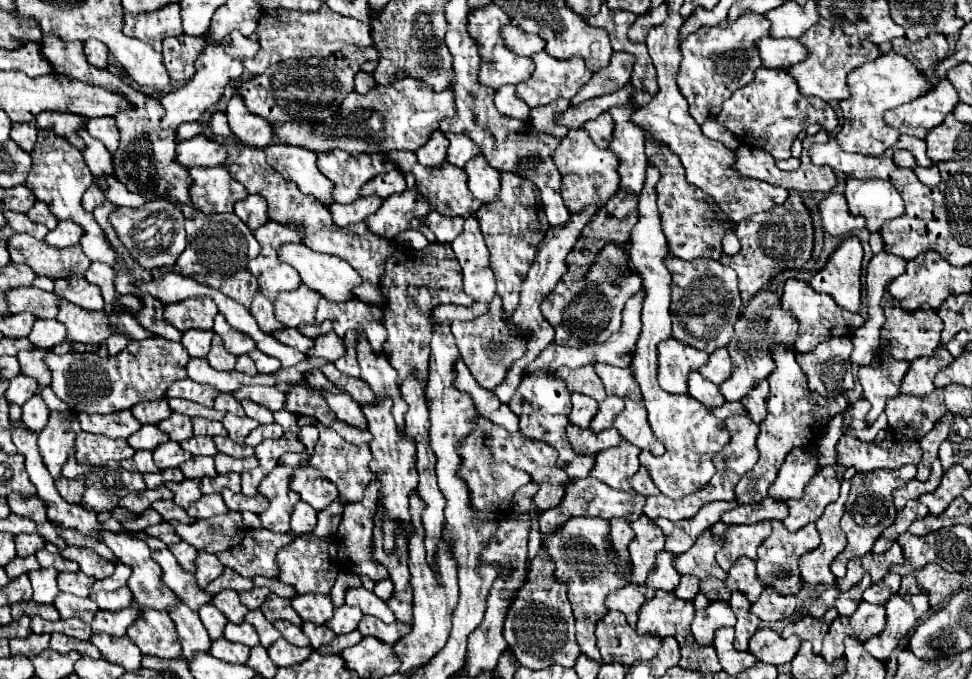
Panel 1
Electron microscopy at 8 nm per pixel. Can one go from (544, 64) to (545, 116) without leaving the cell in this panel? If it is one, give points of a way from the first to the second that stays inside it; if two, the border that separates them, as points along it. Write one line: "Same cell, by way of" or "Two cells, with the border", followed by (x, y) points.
Two cells, with the border (530, 109), (546, 106), (547, 104), (549, 104), (549, 102), (555, 101), (556, 99), (567, 99), (568, 101), (570, 101)

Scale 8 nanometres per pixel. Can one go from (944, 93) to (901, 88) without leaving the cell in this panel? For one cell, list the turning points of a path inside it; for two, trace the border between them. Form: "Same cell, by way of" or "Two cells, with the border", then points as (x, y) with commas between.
Two cells, with the border (890, 126), (885, 120), (885, 114), (889, 110), (894, 110), (901, 104), (909, 103), (911, 100), (924, 96), (927, 92), (933, 91), (934, 86)

